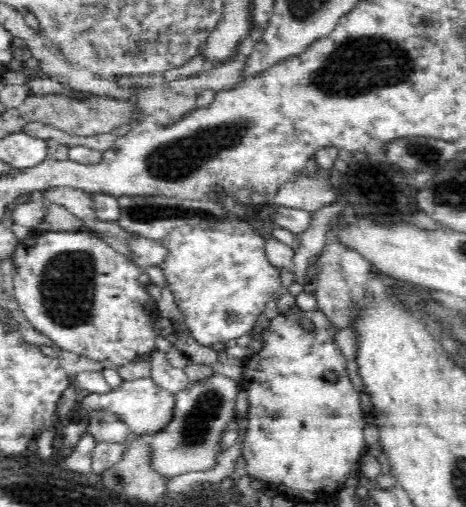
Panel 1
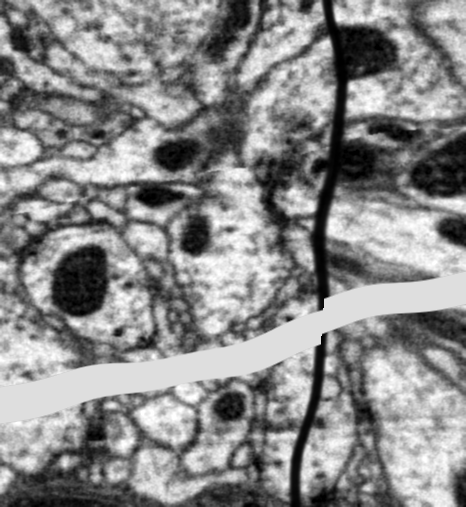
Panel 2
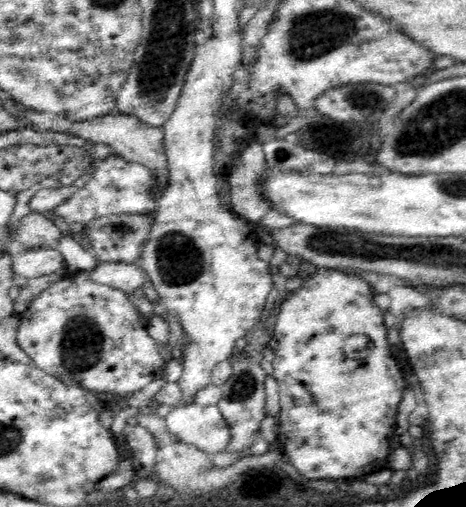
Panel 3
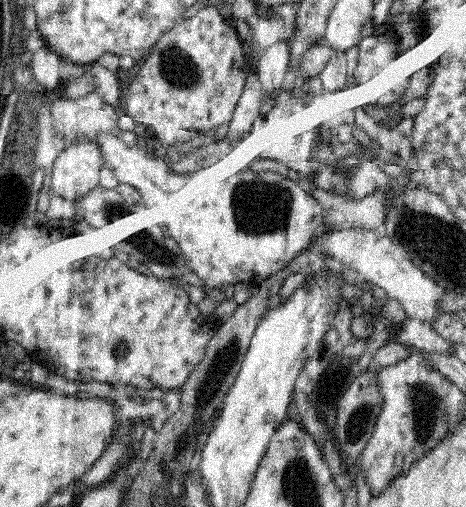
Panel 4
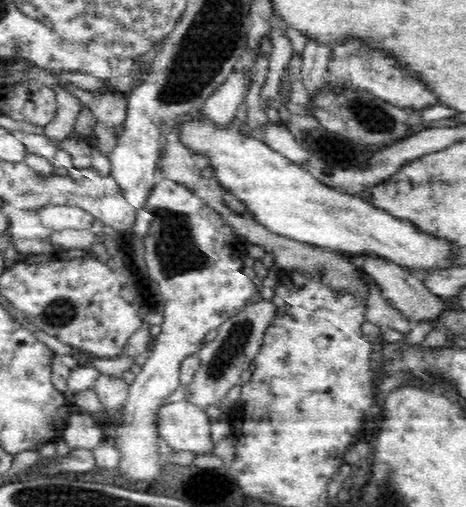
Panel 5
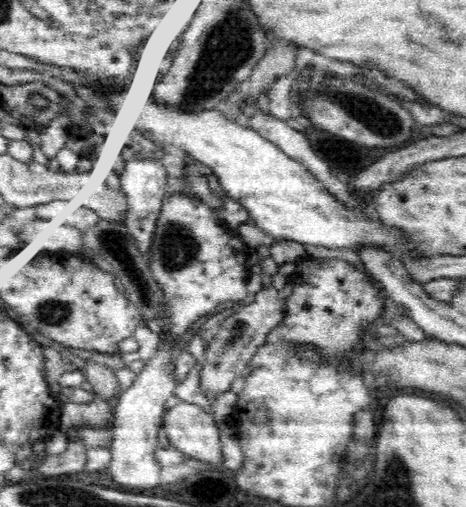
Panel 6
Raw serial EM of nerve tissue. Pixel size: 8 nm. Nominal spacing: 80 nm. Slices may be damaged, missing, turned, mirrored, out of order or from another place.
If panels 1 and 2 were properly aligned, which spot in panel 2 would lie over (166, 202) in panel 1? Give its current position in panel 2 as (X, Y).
(183, 190)

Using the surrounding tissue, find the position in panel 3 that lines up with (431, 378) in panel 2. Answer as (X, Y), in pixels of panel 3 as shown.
(458, 316)

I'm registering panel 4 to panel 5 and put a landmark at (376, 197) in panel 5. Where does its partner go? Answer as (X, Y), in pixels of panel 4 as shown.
(289, 415)

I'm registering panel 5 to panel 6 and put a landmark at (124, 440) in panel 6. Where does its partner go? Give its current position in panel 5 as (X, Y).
(124, 439)

